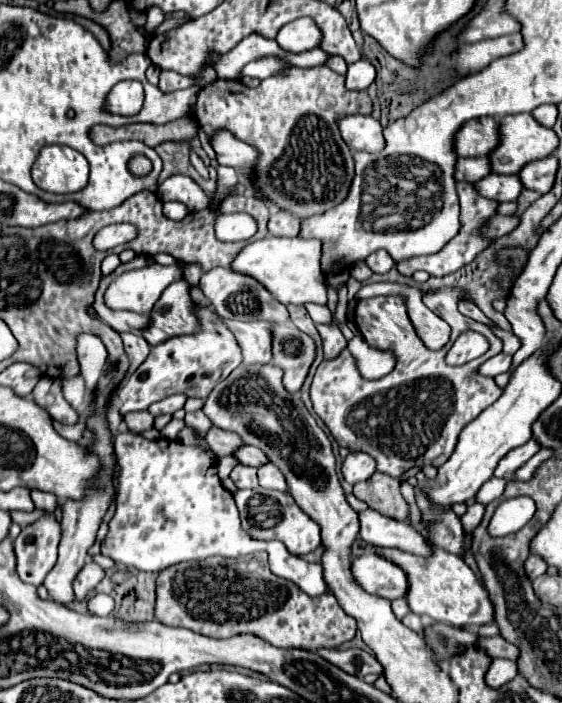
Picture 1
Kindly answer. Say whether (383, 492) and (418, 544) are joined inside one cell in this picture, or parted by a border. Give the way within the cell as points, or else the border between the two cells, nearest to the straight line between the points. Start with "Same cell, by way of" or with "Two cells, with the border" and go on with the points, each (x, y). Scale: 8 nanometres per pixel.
Two cells, with the border (369, 508), (375, 509), (376, 511), (378, 511), (378, 513), (386, 515), (386, 517), (391, 517), (392, 519), (398, 521), (408, 521)

